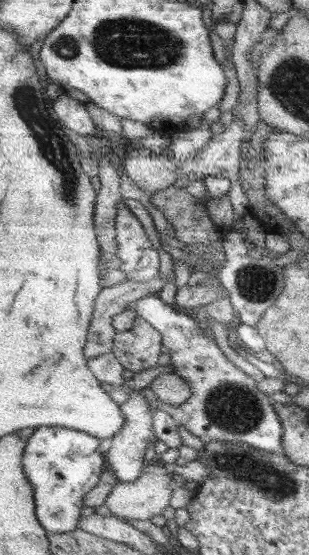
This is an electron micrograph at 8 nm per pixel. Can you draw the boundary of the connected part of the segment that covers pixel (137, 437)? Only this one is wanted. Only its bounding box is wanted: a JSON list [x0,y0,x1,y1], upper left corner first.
[106,391,155,483]

